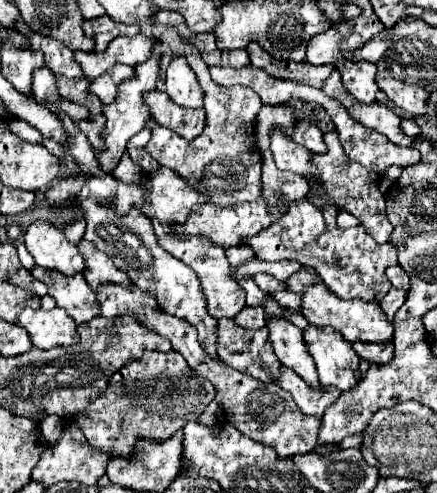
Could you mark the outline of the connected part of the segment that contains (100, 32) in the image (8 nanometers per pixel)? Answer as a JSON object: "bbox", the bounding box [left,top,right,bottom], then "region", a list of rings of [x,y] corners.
{"bbox":[84,16,140,52],"region":[[[102,16],[102,18],[94,20],[94,22],[84,22],[84,34],[86,34],[88,38],[94,38],[94,42],[96,42],[94,52],[106,50],[108,42],[114,40],[116,36],[122,36],[122,34],[134,36],[134,34],[138,34],[138,32],[140,32],[138,26],[118,24],[118,22],[114,22],[110,16]]]}

